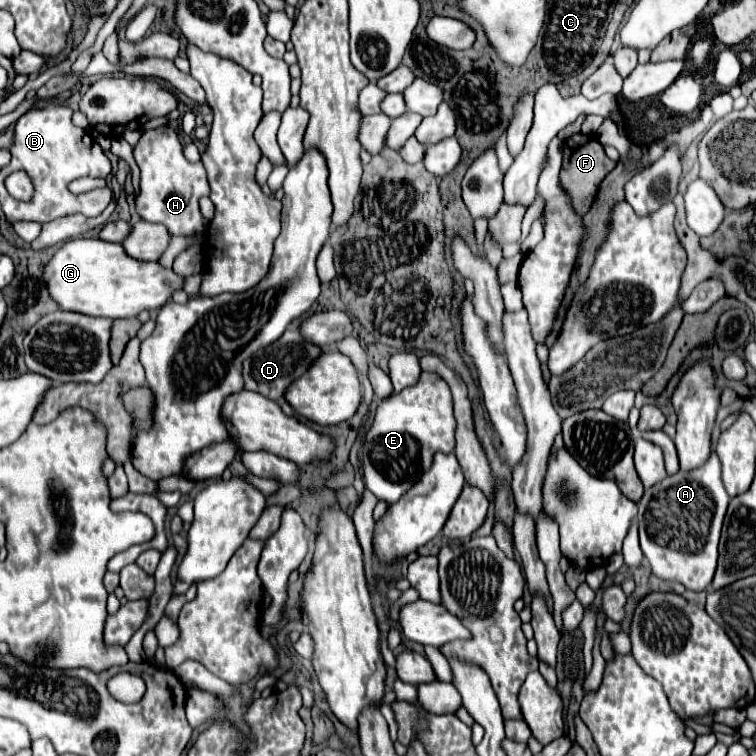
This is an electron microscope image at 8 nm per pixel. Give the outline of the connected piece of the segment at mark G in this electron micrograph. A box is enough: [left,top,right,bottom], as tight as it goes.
[42,238,184,320]

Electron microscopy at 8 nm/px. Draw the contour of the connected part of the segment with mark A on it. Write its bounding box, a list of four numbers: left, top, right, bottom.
[638,448,730,592]

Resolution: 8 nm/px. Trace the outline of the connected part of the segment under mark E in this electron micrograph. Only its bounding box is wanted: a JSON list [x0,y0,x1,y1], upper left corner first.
[360,372,454,504]

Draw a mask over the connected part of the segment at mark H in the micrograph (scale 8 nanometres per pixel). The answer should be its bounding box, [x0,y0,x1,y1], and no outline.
[134,126,210,236]

